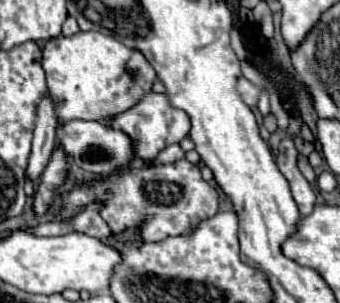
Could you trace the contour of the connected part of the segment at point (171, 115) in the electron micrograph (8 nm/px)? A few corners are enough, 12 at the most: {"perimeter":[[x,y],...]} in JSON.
{"perimeter":[[149,91],[109,125],[141,161],[189,133],[189,117]]}

